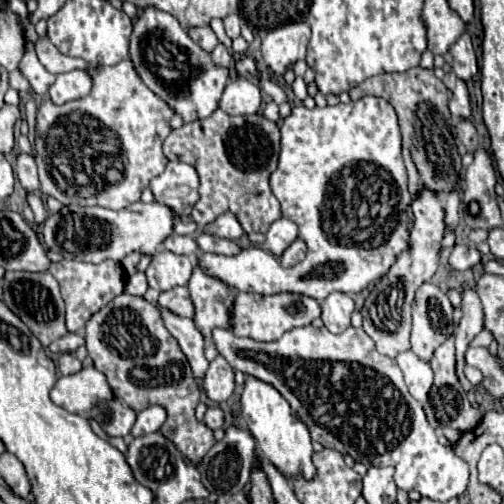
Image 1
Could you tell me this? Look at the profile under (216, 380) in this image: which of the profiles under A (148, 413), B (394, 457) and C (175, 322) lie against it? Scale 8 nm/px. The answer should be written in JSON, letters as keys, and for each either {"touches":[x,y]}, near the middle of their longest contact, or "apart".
{"A":"apart","B":{"touches":[227,362]},"C":{"touches":[205,370]}}

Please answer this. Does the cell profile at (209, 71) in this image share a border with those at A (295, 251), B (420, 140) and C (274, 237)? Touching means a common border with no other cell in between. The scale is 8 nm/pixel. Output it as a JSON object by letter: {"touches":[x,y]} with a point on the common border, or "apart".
{"A":"apart","B":"apart","C":"apart"}

